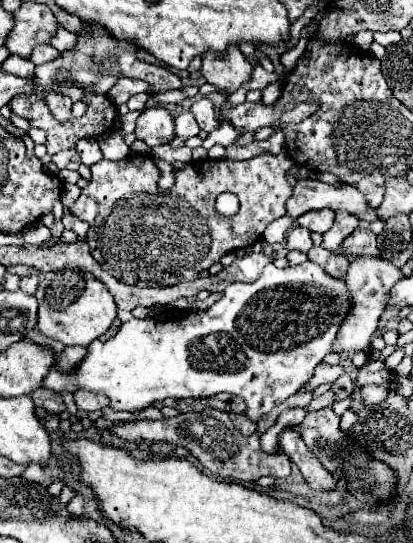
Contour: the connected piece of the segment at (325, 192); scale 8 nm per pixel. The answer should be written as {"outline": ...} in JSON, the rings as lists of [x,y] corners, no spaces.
{"outline":[[[297,180],[293,186],[293,194],[287,198],[287,214],[295,220],[305,212],[331,208],[331,210],[345,210],[355,216],[363,216],[367,212],[377,214],[377,208],[367,204],[367,198],[351,184],[325,184],[321,180]]]}

